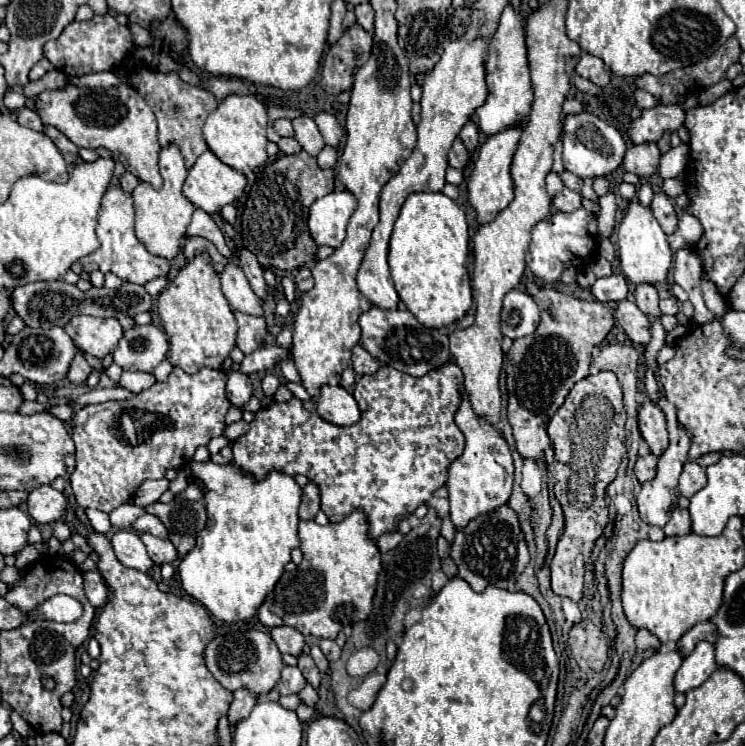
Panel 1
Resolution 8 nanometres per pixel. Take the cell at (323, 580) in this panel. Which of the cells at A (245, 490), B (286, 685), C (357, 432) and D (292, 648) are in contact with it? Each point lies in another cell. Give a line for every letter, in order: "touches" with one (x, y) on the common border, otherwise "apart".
A: touches (270, 595)
B: apart
C: touches (364, 516)
D: touches (293, 627)

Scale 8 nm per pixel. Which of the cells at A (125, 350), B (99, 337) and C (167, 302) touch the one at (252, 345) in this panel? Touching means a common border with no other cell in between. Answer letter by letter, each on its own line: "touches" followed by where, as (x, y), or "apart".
A: apart
B: apart
C: touches (237, 327)

